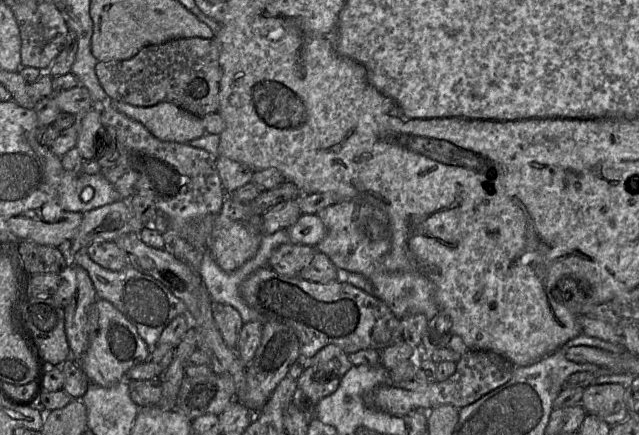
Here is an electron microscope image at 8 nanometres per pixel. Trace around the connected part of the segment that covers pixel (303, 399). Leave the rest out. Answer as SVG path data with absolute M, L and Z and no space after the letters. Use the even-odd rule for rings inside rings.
M310 365L297 378L297 387L293 396L293 404L304 413L308 419L317 418L317 408L320 401L334 393L339 387L341 377L326 375Z

